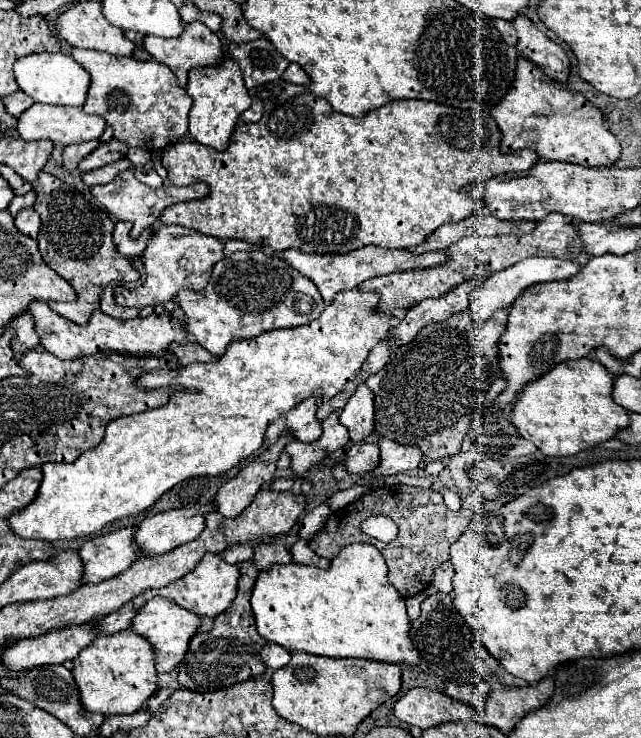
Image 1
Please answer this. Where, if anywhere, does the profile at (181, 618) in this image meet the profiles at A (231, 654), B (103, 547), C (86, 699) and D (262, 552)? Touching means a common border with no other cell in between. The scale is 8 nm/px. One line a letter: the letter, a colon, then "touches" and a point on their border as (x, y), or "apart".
A: touches (186, 649)
B: apart
C: touches (150, 647)
D: apart

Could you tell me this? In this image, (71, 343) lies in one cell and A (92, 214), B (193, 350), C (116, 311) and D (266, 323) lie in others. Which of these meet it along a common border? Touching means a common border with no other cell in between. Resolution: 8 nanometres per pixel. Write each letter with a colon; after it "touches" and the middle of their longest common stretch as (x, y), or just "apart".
A: touches (67, 318)
B: touches (177, 343)
C: touches (114, 316)
D: touches (185, 329)

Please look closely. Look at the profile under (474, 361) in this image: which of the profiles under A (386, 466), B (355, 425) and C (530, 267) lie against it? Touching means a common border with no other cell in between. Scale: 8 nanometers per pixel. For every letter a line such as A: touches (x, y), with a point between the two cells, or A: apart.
A: touches (407, 443)
B: touches (374, 405)
C: touches (488, 318)

